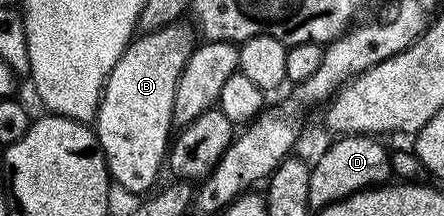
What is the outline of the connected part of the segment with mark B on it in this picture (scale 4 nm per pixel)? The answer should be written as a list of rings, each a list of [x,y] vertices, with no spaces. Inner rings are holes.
[[[174,25],[138,34],[126,47],[119,61],[115,61],[115,69],[111,69],[105,82],[101,104],[97,107],[95,134],[97,140],[101,142],[101,152],[104,153],[105,163],[109,167],[110,180],[116,186],[118,183],[125,191],[148,192],[154,186],[152,183],[156,181],[157,174],[163,171],[163,164],[171,146],[171,132],[175,127],[173,122],[175,89],[179,85],[183,65],[187,65],[187,57],[195,46],[194,32],[188,26],[187,28],[181,26]]]

